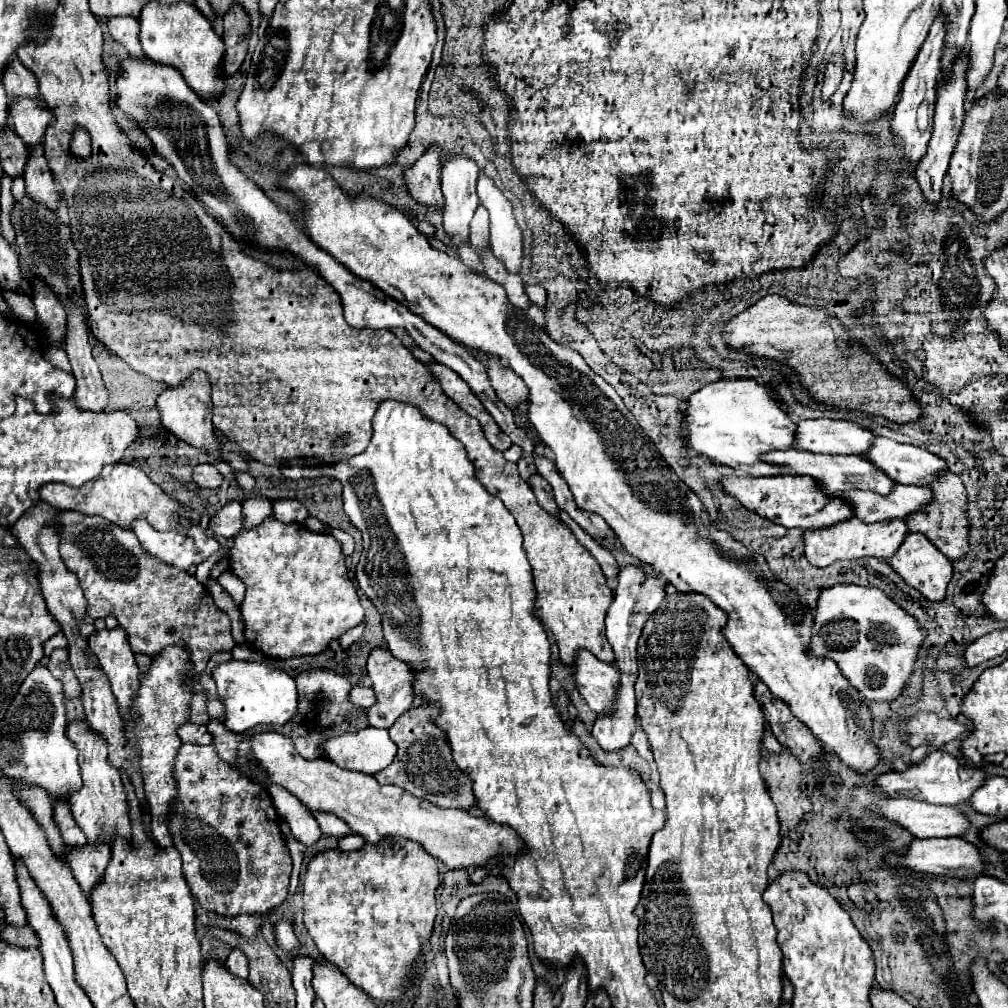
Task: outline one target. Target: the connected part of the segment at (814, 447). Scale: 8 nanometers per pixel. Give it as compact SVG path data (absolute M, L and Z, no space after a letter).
M806 419L796 423L794 449L810 453L830 453L848 455L864 453L874 441L874 433L862 429L858 423L838 421L838 419Z

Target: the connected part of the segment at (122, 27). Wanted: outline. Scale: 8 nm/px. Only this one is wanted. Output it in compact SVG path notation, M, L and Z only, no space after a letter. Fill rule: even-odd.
M112 17L108 19L108 31L110 35L120 41L130 55L144 55L142 53L142 47L140 47L140 41L138 41L138 21L134 17Z

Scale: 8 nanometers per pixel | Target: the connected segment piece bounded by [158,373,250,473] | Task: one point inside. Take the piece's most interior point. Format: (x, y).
(186, 411)

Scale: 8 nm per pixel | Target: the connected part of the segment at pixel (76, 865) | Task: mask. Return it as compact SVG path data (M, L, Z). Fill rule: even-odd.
M84 845L84 849L68 849L66 861L80 889L90 897L110 863L110 845L100 845L100 849L92 849L92 845Z

